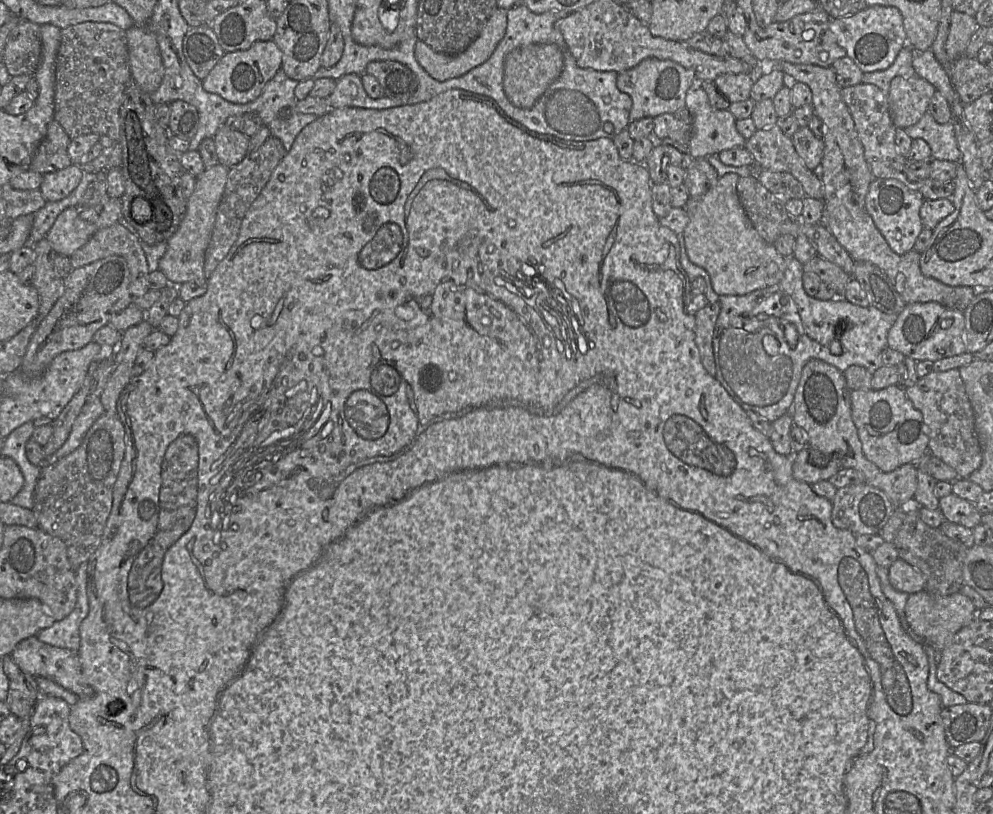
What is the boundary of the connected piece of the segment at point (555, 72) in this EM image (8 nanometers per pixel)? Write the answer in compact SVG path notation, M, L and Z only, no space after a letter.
M533 43L513 50L504 60L504 92L507 101L517 108L531 108L559 77L563 66L563 52L555 44Z

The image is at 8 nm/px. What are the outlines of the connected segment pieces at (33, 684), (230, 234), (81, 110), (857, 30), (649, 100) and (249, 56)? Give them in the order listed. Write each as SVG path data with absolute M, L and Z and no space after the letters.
M21 672L10 679L6 704L11 714L19 719L31 716L36 702L40 697L36 678Z
M269 137L259 148L249 151L242 161L229 168L224 193L217 208L214 226L205 253L204 274L207 280L237 240L245 214L286 153L287 151L280 139Z
M82 22L61 29L55 70L54 120L70 139L97 134L118 142L120 107L129 80L125 30L104 22Z
M867 6L850 16L831 18L829 27L836 36L838 45L845 49L847 56L863 73L887 69L907 44L903 18L895 6Z
M647 58L636 66L619 72L617 88L632 99L629 114L629 123L644 117L656 117L664 113L673 113L685 107L685 98L688 89L696 82L695 75L682 65L657 58Z
M256 41L247 50L226 52L209 74L202 80L203 89L218 94L225 100L244 104L254 101L269 80L280 69L282 52L274 41Z

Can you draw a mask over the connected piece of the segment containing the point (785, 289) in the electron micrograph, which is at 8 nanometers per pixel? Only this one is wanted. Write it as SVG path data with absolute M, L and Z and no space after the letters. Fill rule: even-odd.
M683 234L677 236L680 262L686 275L690 281L702 277L706 283L705 296L709 303L720 303L720 312L712 337L715 378L744 411L755 412L771 423L785 413L791 412L803 367L811 359L822 360L842 373L849 366L859 365L873 374L884 365L881 353L888 347L888 332L896 322L898 314L886 314L870 305L861 307L850 303L844 297L819 300L809 296L803 288L803 264L794 255L784 257L785 272L779 283L745 295L718 295L712 288L707 271L688 258ZM841 325L845 326L845 329L841 330ZM834 340L840 342L842 349L840 355L834 355L830 351L830 345Z

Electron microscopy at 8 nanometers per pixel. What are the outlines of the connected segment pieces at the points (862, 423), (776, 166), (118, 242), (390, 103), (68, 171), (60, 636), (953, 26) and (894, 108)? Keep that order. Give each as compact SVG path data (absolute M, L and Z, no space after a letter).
M892 385L880 390L853 390L850 393L851 415L865 457L883 472L891 472L903 464L916 463L928 453L929 437L921 412L916 409L905 393L905 388Z
M778 124L756 130L746 140L744 148L750 152L759 168L790 173L802 184L806 197L823 201L821 179L805 166L792 138L786 136Z
M123 222L115 223L98 231L69 258L73 269L83 267L106 257L118 255L126 260L130 271L130 293L133 297L142 297L149 290L148 263L138 236Z
M347 74L336 82L332 94L327 98L330 109L344 107L363 107L372 109L386 109L402 105L400 99L384 96L372 98L365 91L361 75Z
M71 164L60 171L43 174L39 190L46 202L60 201L79 185L81 178L81 165Z
M76 574L77 602L73 611L52 626L40 630L36 637L52 646L78 652L80 648L80 624L89 611L87 574Z
M953 10L945 43L946 53L951 61L964 55L968 42L977 28L974 16Z
M896 76L890 82L889 109L896 128L916 124L927 111L936 88L920 76Z

